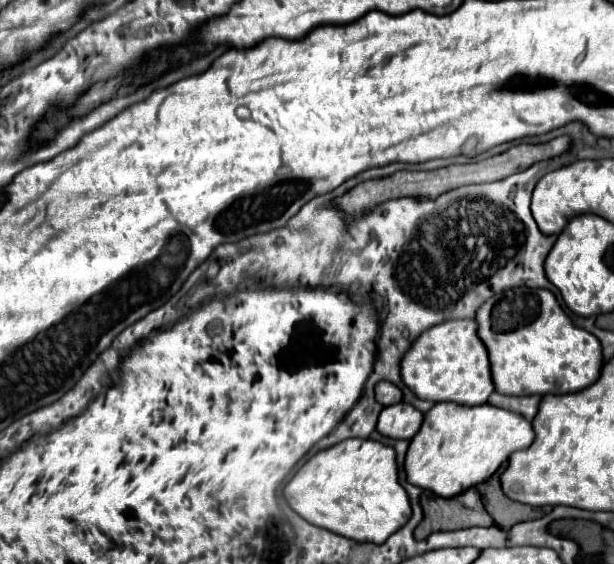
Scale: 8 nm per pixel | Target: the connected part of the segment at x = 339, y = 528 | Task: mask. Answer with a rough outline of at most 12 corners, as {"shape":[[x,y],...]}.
{"shape":[[351,437],[283,487],[311,525],[383,543],[411,517],[395,449]]}

